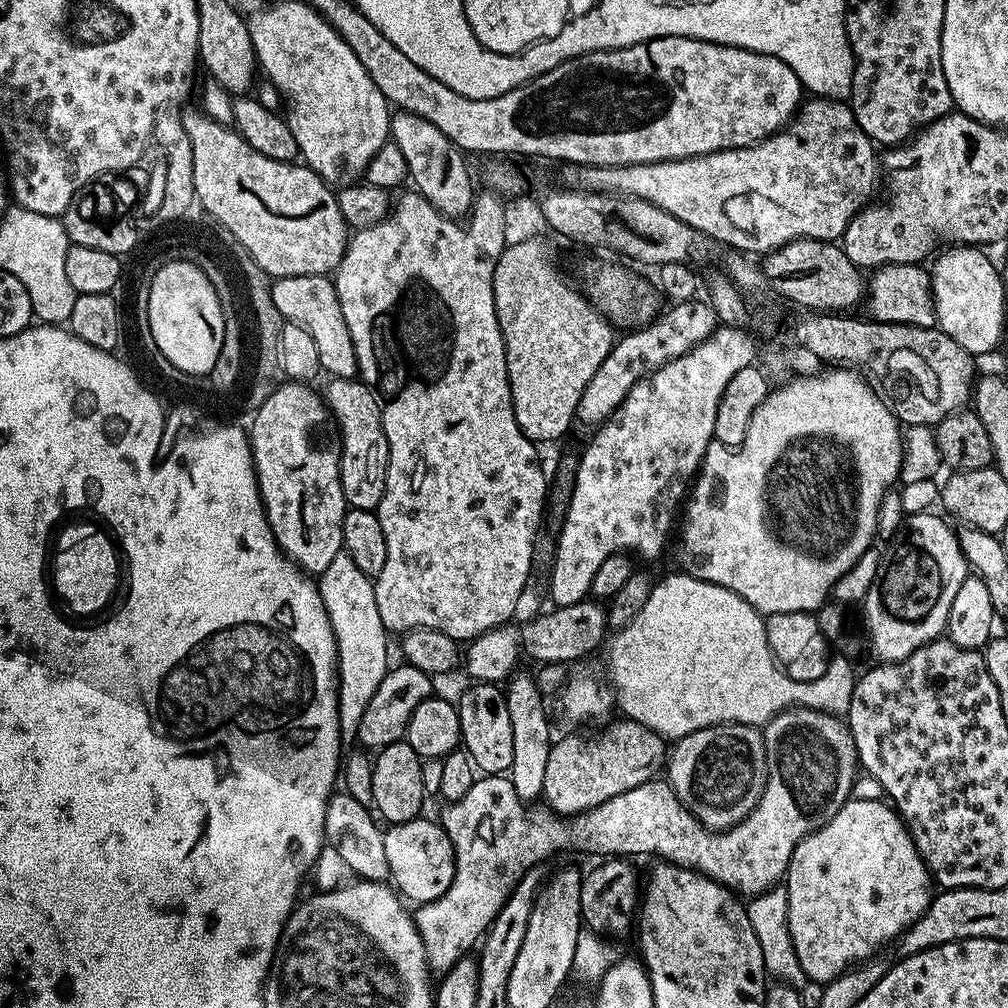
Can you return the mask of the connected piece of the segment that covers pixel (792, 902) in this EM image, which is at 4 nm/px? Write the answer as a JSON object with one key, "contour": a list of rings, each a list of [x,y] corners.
{"contour":[[[849,798],[842,806],[842,810],[838,810],[838,814],[834,814],[834,818],[830,818],[817,832],[812,832],[806,838],[802,838],[802,842],[798,842],[798,846],[792,851],[792,857],[788,863],[786,873],[788,926],[790,938],[793,942],[794,954],[797,955],[797,960],[800,963],[805,977],[807,977],[809,981],[816,981],[825,986],[828,985],[835,976],[841,976],[842,973],[848,971],[849,968],[869,958],[875,957],[877,953],[881,951],[879,948],[882,947],[887,940],[891,940],[892,942],[903,935],[903,933],[911,927],[912,923],[923,915],[928,908],[929,901],[932,900],[934,896],[934,888],[930,883],[928,867],[922,862],[922,858],[910,838],[908,829],[905,828],[904,821],[900,819],[900,814],[896,811],[895,807],[889,806],[883,799],[880,799],[881,801],[856,799],[857,798]]]}

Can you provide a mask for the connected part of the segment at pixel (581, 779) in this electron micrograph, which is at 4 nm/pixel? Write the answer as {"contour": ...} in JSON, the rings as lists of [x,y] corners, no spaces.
{"contour":[[[627,718],[613,719],[613,724],[605,723],[597,736],[564,736],[555,741],[550,750],[550,758],[546,762],[546,782],[544,783],[543,803],[560,816],[577,816],[579,812],[588,812],[602,802],[614,798],[618,794],[626,794],[626,790],[634,790],[634,786],[642,786],[657,775],[656,767],[661,767],[666,756],[665,737],[643,728],[638,722]]]}

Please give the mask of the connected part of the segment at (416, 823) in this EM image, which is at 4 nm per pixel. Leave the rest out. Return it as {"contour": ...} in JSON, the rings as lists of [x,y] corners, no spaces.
{"contour":[[[417,818],[410,822],[391,825],[384,832],[386,860],[391,872],[391,883],[401,897],[416,900],[417,905],[436,900],[450,886],[456,869],[452,840],[435,819]]]}

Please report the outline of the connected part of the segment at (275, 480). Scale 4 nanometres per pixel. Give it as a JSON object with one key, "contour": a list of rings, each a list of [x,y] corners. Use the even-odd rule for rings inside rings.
{"contour":[[[284,382],[274,390],[274,394],[270,394],[270,398],[266,398],[266,402],[262,402],[251,419],[252,465],[256,468],[264,513],[268,515],[268,525],[272,528],[276,545],[305,572],[321,574],[344,546],[342,522],[346,505],[342,494],[340,445],[334,417],[328,411],[323,395],[315,392],[312,386],[304,382]]]}

